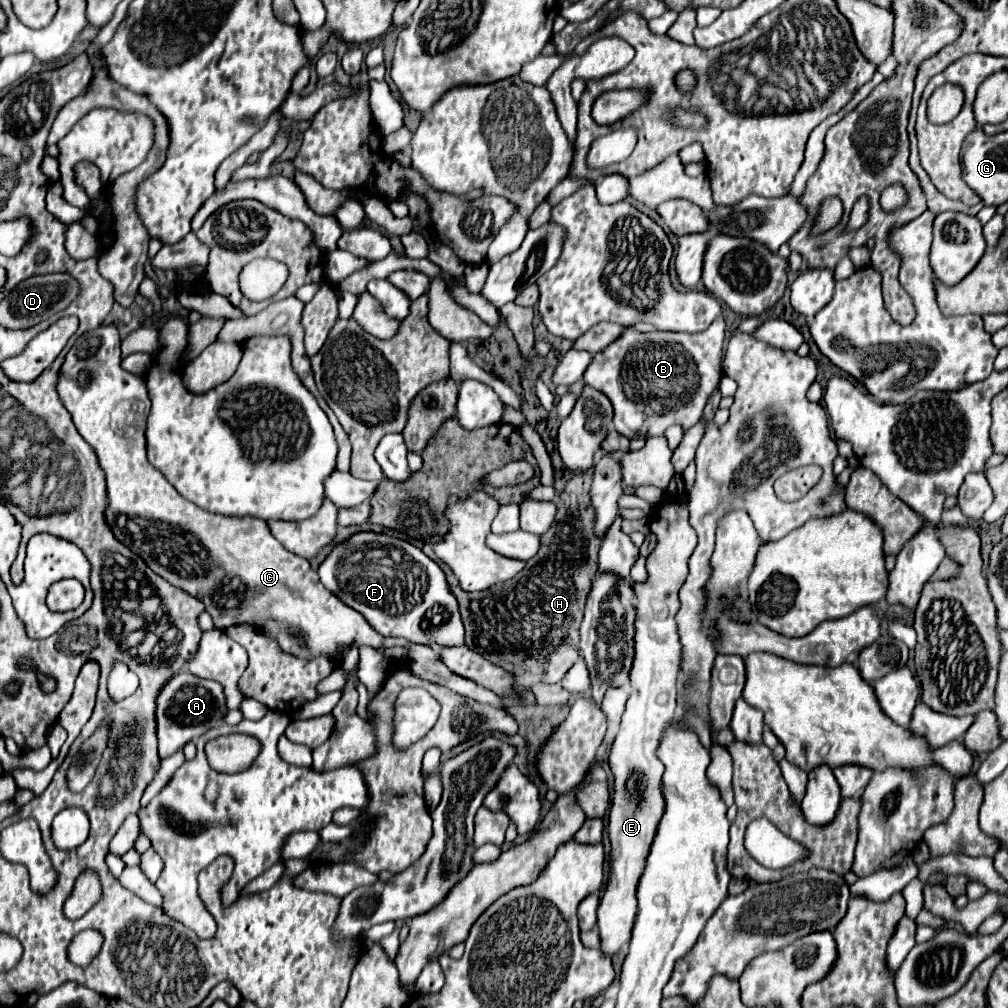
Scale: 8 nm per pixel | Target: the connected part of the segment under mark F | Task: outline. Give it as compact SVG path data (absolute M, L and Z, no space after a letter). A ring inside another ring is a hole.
M356 532L354 536L332 548L332 552L318 566L318 576L320 582L332 594L336 594L342 602L346 602L346 606L360 612L368 620L368 624L382 636L402 636L418 644L440 644L440 646L462 644L464 628L460 622L456 598L448 590L444 572L420 548L412 546L406 540L400 538L396 540L388 534L378 534L378 532Z

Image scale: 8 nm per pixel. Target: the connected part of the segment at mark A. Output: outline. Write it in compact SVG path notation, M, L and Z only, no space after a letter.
M188 670L176 674L160 688L160 694L156 696L156 738L158 738L160 758L174 754L176 750L184 748L186 742L196 740L206 730L220 726L224 714L226 706L220 684L196 678Z

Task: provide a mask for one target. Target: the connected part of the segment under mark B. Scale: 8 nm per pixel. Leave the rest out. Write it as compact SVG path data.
M722 316L702 332L648 332L642 334L634 328L626 328L608 348L592 356L588 370L584 372L584 382L600 392L604 392L614 406L614 426L618 434L628 440L650 438L654 434L664 434L672 424L680 424L684 430L694 426L704 410L706 400L716 390L720 382L720 354L724 342L724 320Z

